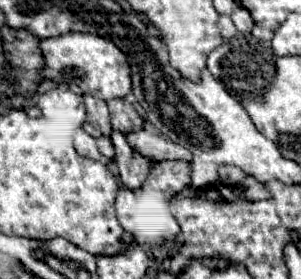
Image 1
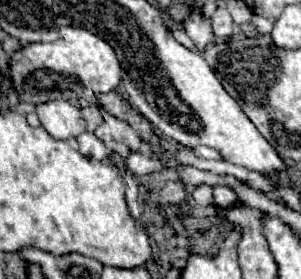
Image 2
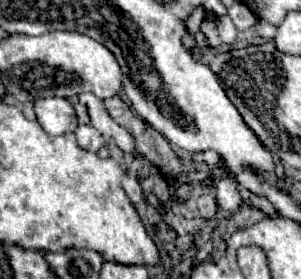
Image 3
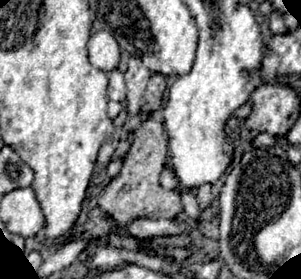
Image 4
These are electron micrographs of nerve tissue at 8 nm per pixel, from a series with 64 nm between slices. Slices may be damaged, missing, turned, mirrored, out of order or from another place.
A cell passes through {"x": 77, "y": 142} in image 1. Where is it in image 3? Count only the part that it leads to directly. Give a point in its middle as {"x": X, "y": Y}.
{"x": 89, "y": 138}

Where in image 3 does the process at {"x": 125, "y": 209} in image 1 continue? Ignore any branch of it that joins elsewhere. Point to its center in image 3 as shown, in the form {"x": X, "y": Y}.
{"x": 132, "y": 188}

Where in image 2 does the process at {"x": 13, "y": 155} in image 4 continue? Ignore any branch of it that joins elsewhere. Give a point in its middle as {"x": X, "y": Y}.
{"x": 79, "y": 277}

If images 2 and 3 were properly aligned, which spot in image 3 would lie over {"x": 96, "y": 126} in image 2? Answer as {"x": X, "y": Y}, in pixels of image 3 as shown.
{"x": 93, "y": 120}

